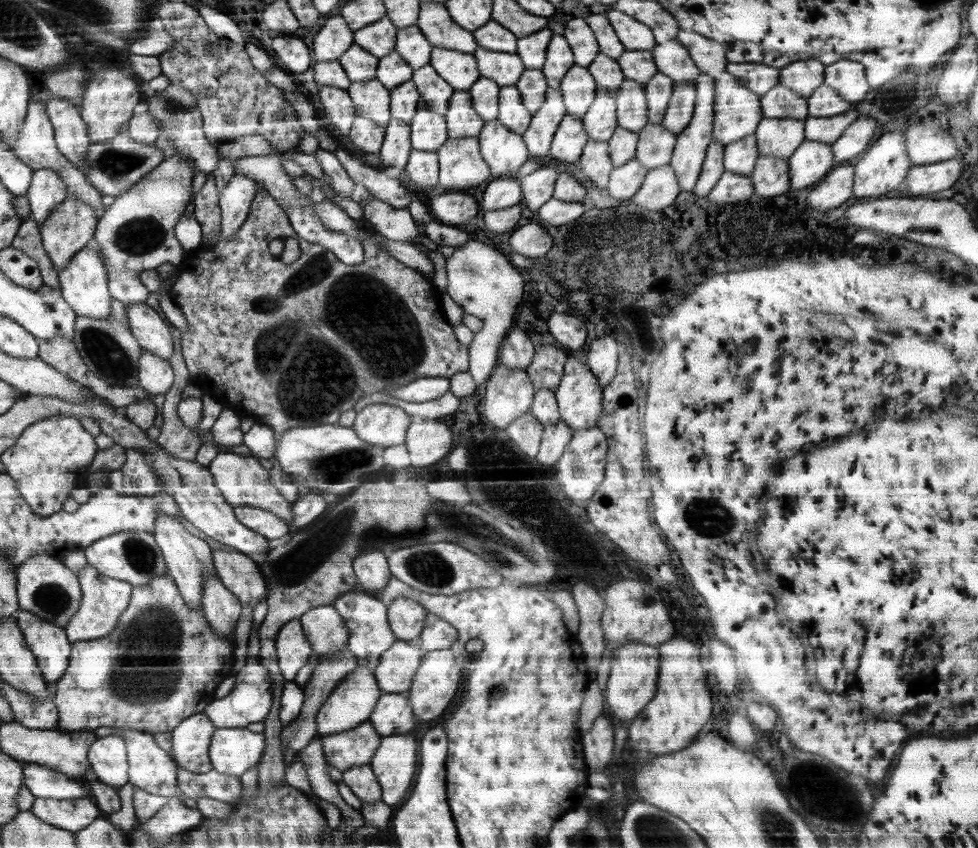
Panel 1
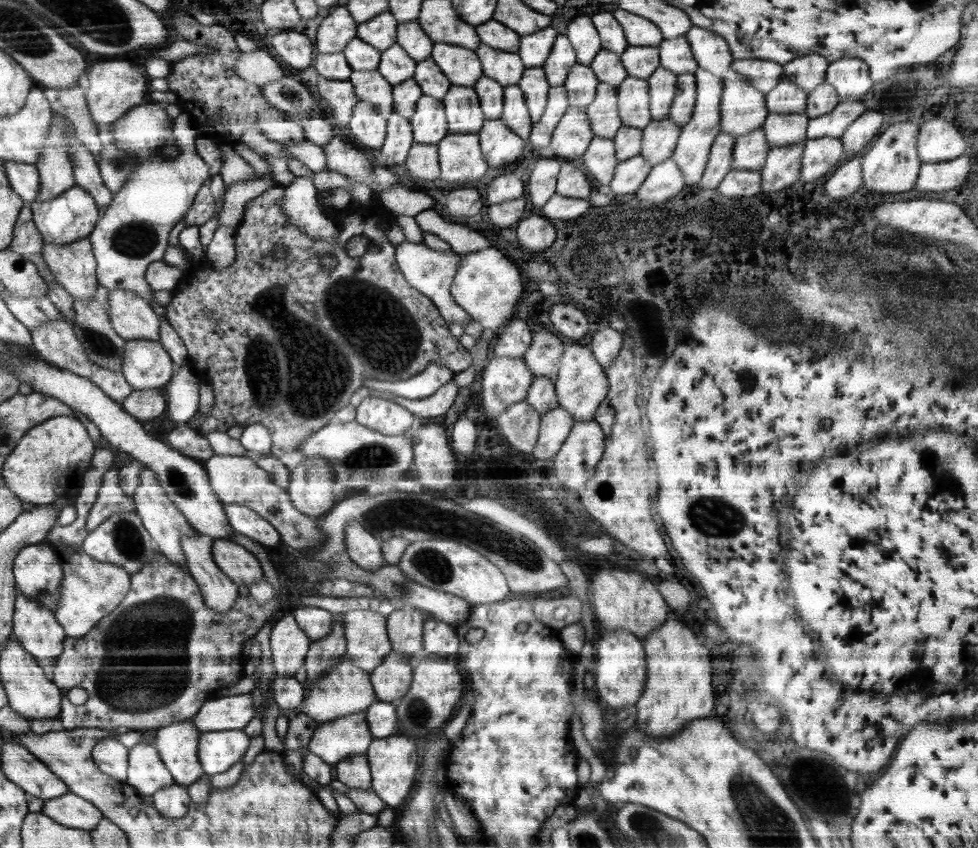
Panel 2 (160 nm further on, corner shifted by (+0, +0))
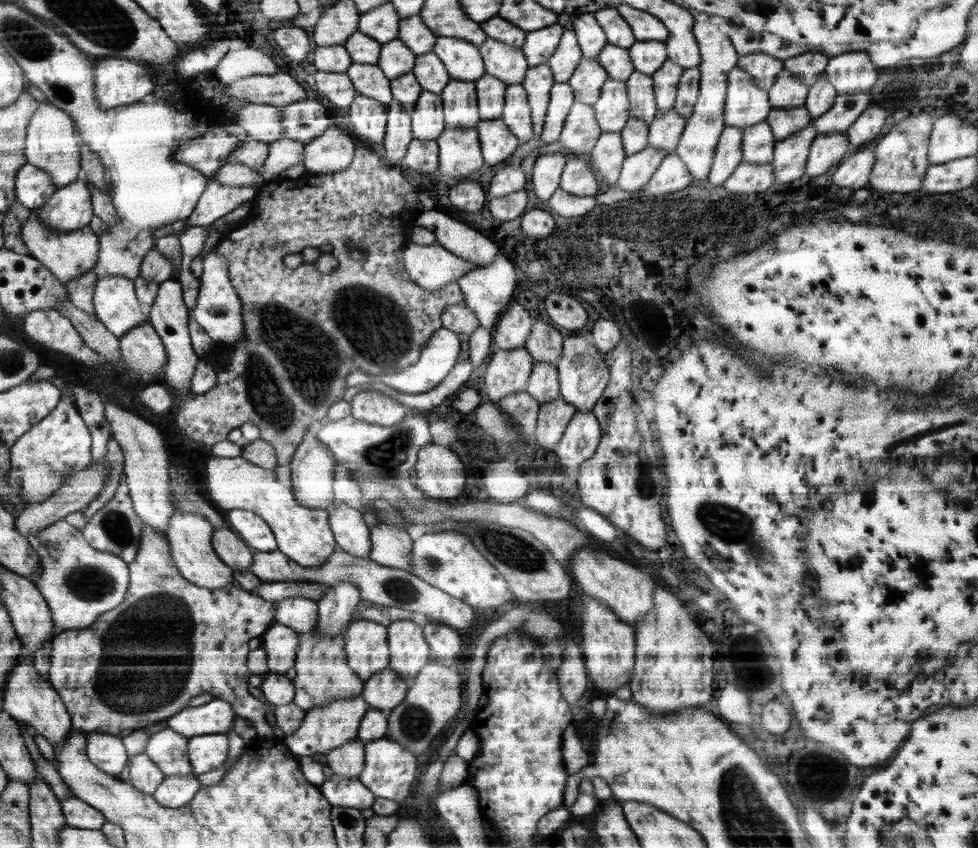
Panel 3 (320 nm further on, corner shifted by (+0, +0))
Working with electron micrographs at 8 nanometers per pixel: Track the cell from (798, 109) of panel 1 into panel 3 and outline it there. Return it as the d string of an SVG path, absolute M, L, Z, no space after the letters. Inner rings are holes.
M778 78L768 90L769 103L774 109L802 107L806 100L809 86L796 78Z

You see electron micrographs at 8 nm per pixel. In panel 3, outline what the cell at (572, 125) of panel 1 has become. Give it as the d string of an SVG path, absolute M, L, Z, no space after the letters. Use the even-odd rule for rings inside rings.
M576 100L569 110L557 144L570 150L571 156L587 157L601 133L593 105Z

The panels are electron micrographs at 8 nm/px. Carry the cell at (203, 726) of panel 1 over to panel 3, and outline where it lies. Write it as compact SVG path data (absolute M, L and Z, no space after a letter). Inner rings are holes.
M169 726L148 737L144 751L164 771L165 776L188 776L193 774L189 761L189 737L178 734Z

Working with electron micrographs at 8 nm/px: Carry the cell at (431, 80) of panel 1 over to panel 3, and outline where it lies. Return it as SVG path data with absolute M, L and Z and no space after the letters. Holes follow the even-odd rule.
M434 51L418 55L411 70L423 90L441 94L451 76Z

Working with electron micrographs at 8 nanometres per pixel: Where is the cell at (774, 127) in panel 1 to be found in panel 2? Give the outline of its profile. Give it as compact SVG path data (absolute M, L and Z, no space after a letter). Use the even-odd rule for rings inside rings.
M769 113L761 126L770 148L796 144L807 138L808 115L804 113Z

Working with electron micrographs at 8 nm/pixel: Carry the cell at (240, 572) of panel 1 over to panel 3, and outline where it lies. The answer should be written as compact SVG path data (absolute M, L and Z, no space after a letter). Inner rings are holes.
M226 523L221 528L214 529L212 546L218 558L233 570L249 570L249 566L253 564L250 548L226 528Z

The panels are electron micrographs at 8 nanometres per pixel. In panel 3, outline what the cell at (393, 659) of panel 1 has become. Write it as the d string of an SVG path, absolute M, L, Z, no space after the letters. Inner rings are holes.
M388 666L365 681L361 697L372 709L391 711L403 701L409 687L409 681L397 676Z

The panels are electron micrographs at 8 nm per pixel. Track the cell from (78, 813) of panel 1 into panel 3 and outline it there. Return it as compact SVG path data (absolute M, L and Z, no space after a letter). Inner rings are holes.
M78 797L62 800L61 809L67 827L99 830L108 821L101 811Z

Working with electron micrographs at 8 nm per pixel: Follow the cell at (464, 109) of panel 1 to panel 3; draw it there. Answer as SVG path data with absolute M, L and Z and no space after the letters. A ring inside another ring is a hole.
M450 79L441 92L447 127L474 127L480 121L475 81Z

